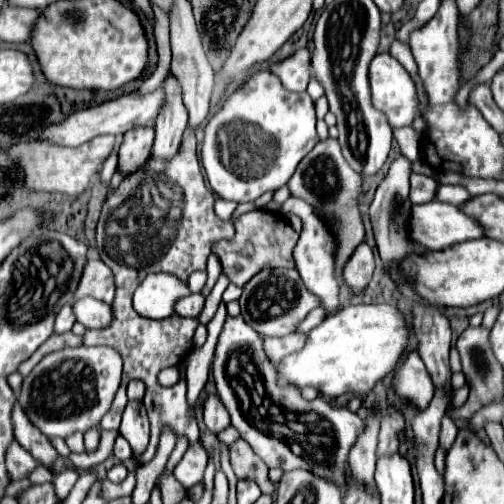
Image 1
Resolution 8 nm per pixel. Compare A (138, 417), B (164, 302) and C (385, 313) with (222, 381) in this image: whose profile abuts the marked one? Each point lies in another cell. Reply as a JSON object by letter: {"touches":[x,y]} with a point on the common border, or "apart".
{"A":"apart","B":"apart","C":{"touches":[279,385]}}

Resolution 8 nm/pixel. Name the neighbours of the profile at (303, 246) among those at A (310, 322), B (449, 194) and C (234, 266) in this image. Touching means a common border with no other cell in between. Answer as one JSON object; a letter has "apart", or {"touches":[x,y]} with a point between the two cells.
{"A":{"touches":[323,308]},"B":"apart","C":{"touches":[293,249]}}

